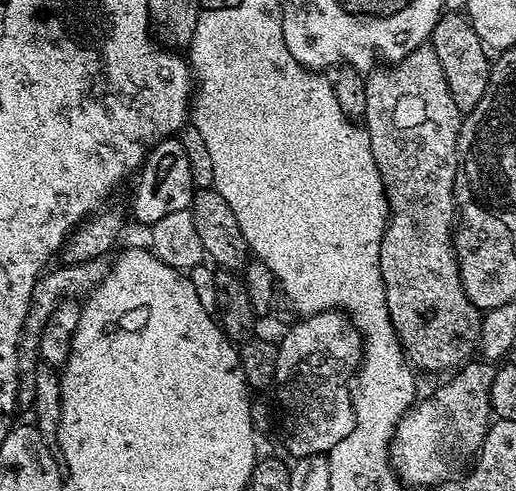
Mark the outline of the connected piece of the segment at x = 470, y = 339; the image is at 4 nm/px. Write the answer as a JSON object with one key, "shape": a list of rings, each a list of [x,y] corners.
{"shape":[[[429,43],[421,45],[402,61],[374,68],[365,77],[363,128],[369,135],[371,153],[375,155],[385,195],[389,199],[389,223],[385,226],[379,247],[379,271],[383,275],[387,311],[391,315],[393,330],[414,370],[441,373],[444,369],[460,369],[478,352],[483,313],[463,291],[454,245],[457,200],[453,198],[453,188],[463,110],[457,106],[455,99],[451,99],[451,87],[441,62],[442,54],[436,53],[431,46]]]}

